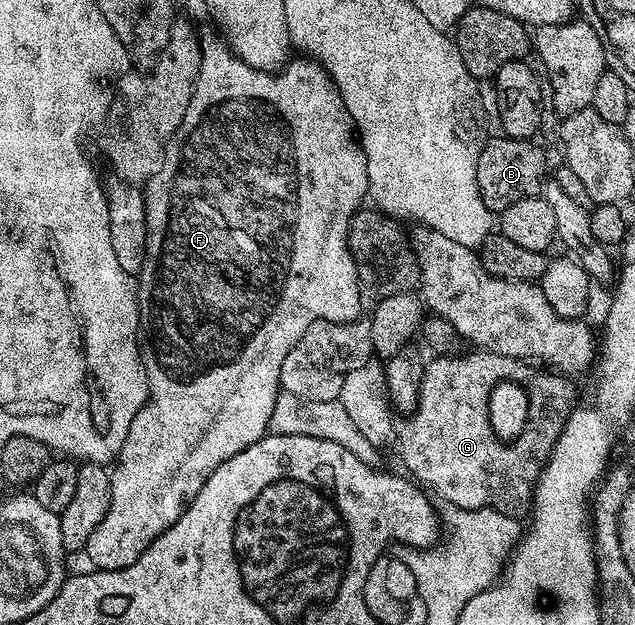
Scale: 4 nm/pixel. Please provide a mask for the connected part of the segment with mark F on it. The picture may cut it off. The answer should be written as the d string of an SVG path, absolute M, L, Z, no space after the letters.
M216 32L200 34L199 40L201 43L201 62L199 63L199 75L197 82L193 88L191 95L191 103L187 107L187 115L183 115L183 123L179 123L179 127L173 133L173 138L165 147L165 154L161 160L161 169L155 171L155 175L150 181L145 182L143 192L145 194L145 210L147 211L147 243L145 244L145 262L141 268L139 276L136 278L137 283L137 302L139 303L139 327L137 328L137 346L141 352L141 362L143 363L143 371L147 375L147 383L149 384L149 400L146 401L144 407L139 411L139 415L135 415L135 419L131 423L131 431L127 431L127 439L123 443L123 447L119 451L117 460L111 469L111 507L107 507L107 515L99 523L99 527L95 527L95 531L91 531L91 539L87 539L83 553L84 556L89 556L89 561L94 570L100 571L103 569L122 569L123 567L131 567L131 563L135 563L135 559L139 559L139 555L143 555L151 547L151 543L159 535L163 535L163 531L167 531L179 519L179 515L185 513L185 508L193 502L195 495L199 495L199 491L207 483L207 479L211 479L211 475L215 471L215 467L219 467L223 463L227 463L227 459L231 459L231 455L239 455L239 451L243 451L248 445L253 445L259 438L266 436L269 433L269 420L271 419L271 411L275 411L275 399L277 394L282 392L281 387L281 368L283 367L283 359L287 359L287 355L291 350L298 348L302 344L302 337L307 327L316 320L329 321L354 321L362 316L361 305L363 306L363 298L359 291L359 279L355 271L355 263L351 259L349 251L349 224L351 219L357 214L357 210L362 208L363 202L366 200L369 191L369 180L367 179L367 159L365 153L361 150L361 143L357 136L357 126L354 125L351 115L347 111L347 107L343 103L343 99L339 95L339 91L334 87L332 81L329 80L329 74L325 72L323 66L319 62L312 59L296 59L290 60L285 68L276 73L264 73L255 67L251 67L247 63L243 63L238 57L229 50L229 45Z

